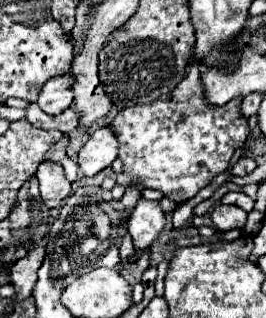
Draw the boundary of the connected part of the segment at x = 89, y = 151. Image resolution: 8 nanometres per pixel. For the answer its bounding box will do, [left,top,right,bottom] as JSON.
[77,125,119,177]

